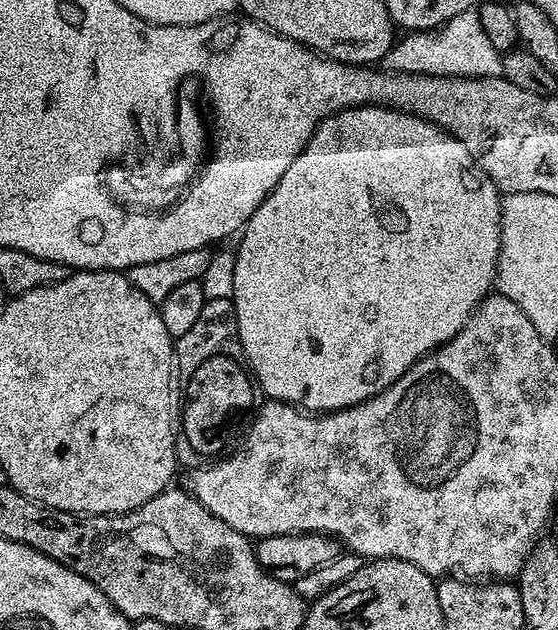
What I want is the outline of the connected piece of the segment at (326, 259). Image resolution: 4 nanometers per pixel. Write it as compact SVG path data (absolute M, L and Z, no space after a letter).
M359 105L357 109L345 109L339 113L332 114L331 117L324 118L316 127L312 139L302 148L302 153L296 155L296 159L292 159L292 167L288 167L288 171L284 171L284 175L280 175L280 183L276 183L276 187L270 192L268 199L264 199L264 203L260 203L260 207L256 207L256 211L247 219L240 233L242 242L236 245L234 254L236 259L236 279L234 280L232 300L236 311L236 323L238 324L242 350L248 359L254 377L258 380L259 390L269 400L284 401L287 405L299 406L315 415L319 413L335 413L337 409L347 409L353 405L364 403L369 397L375 397L377 393L384 391L392 383L396 383L396 379L400 379L400 375L404 375L404 371L411 369L421 357L427 357L433 349L448 343L448 339L452 339L466 326L467 319L473 315L474 310L478 308L481 301L495 288L494 272L498 266L498 252L500 251L502 198L503 194L492 183L492 179L488 179L488 175L474 162L472 155L468 155L468 151L465 150L462 141L453 137L451 133L445 133L439 125L433 125L431 121L425 121L422 117L417 117L415 113L404 113L400 109L392 109L384 105Z

